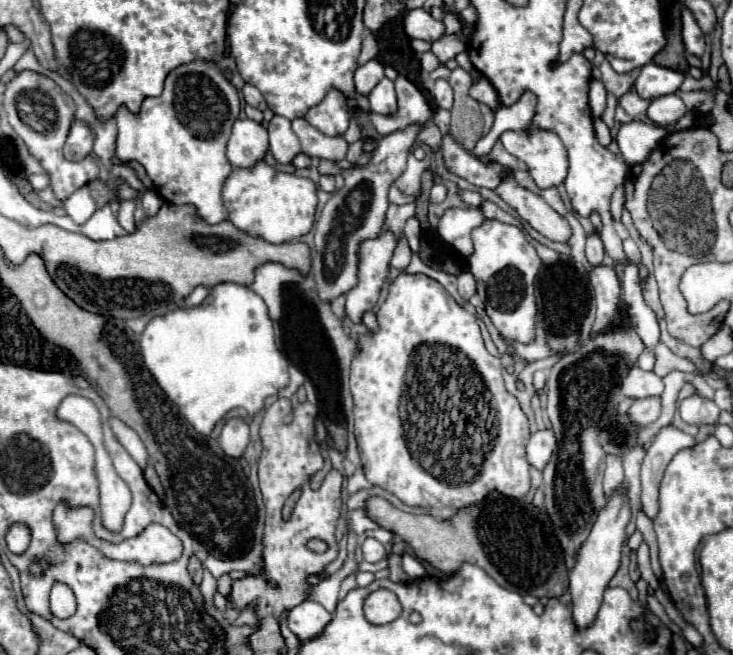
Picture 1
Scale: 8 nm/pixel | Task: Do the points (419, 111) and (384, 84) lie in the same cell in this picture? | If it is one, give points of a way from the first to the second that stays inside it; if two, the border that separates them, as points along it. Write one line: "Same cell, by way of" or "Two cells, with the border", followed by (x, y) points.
Two cells, with the border (371, 112), (378, 113), (381, 115), (392, 115), (393, 113), (395, 113), (395, 111), (397, 111), (397, 98), (394, 81)

